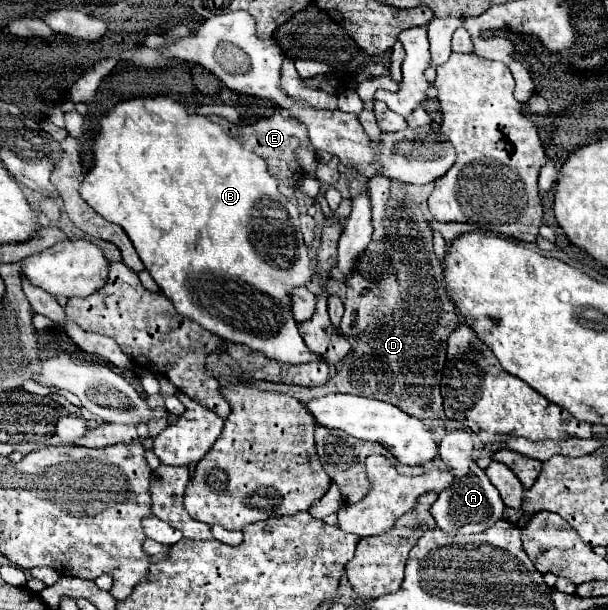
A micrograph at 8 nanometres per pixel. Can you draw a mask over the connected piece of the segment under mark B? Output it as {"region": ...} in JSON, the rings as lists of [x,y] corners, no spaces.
{"region":[[[167,96],[125,100],[125,102],[117,104],[115,108],[111,108],[101,118],[99,128],[101,130],[99,130],[99,136],[97,136],[95,146],[93,146],[95,154],[99,154],[99,158],[95,158],[95,166],[85,176],[79,192],[81,192],[83,200],[87,200],[87,204],[91,208],[95,208],[95,212],[99,212],[109,222],[119,224],[127,232],[127,236],[131,238],[139,258],[145,264],[145,268],[149,270],[149,274],[157,282],[159,290],[173,302],[177,314],[183,318],[195,320],[201,328],[219,336],[225,342],[245,344],[253,350],[263,352],[267,358],[273,358],[279,362],[303,364],[303,362],[315,360],[317,356],[307,350],[303,338],[299,336],[299,328],[297,328],[297,322],[295,322],[293,312],[291,312],[291,290],[297,286],[305,286],[313,278],[313,274],[315,274],[313,272],[313,258],[309,256],[309,248],[305,246],[303,236],[299,232],[299,210],[289,198],[285,198],[279,192],[277,180],[273,180],[273,176],[269,176],[263,158],[245,150],[235,138],[227,136],[221,126],[209,122],[205,116],[189,114],[179,102],[175,102]]]}

